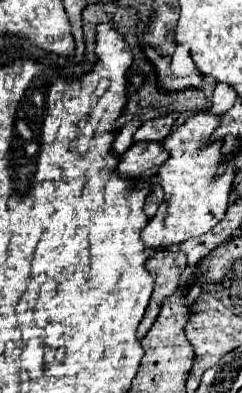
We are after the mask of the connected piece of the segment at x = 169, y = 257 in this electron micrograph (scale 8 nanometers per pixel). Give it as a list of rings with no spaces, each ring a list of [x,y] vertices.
[[[163,249],[163,251],[155,251],[155,255],[151,259],[147,259],[145,269],[151,273],[151,277],[155,277],[155,289],[153,289],[151,301],[147,305],[147,311],[139,323],[137,339],[141,339],[151,329],[153,321],[157,319],[157,315],[161,311],[163,299],[175,293],[185,267],[187,267],[187,257],[183,251]]]

